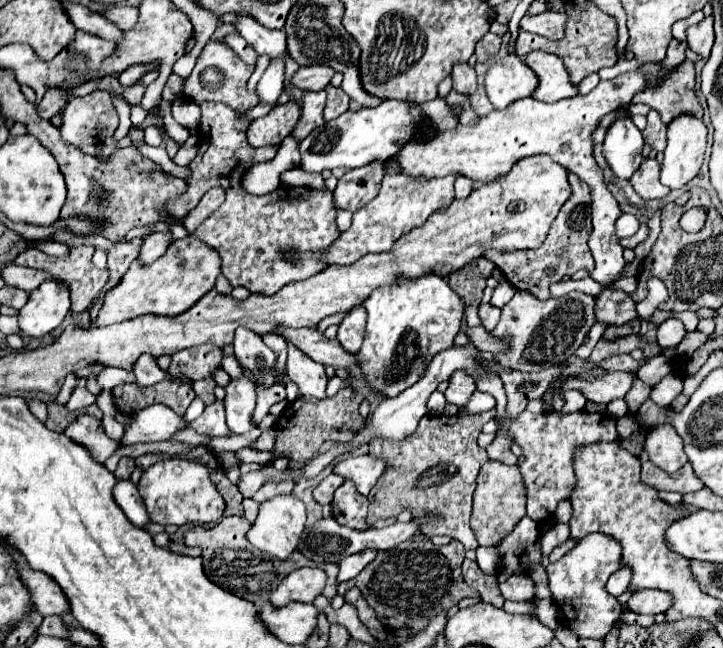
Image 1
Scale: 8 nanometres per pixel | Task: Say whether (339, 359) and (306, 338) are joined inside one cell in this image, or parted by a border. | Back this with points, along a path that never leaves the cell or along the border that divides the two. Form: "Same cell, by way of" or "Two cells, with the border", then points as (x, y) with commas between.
Same cell, by way of (315, 347)

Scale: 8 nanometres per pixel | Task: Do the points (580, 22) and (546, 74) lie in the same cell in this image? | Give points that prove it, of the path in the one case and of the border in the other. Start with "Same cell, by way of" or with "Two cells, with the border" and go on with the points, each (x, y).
Two cells, with the border (524, 60), (531, 51), (536, 50), (558, 55), (563, 60), (565, 69), (567, 69), (568, 80), (573, 85), (578, 86)

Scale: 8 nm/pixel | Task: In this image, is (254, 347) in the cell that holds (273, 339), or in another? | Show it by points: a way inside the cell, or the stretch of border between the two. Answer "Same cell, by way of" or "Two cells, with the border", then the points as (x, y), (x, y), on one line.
Two cells, with the border (262, 336), (265, 345), (267, 345), (267, 347), (270, 347), (275, 352), (276, 372), (278, 372), (279, 375), (285, 376)

